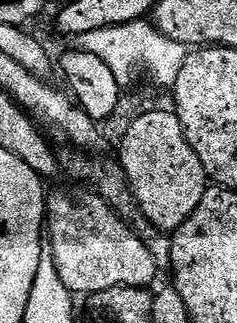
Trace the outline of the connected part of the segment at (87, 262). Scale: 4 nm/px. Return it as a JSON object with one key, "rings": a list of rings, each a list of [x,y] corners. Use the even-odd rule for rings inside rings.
{"rings":[[[50,193],[47,198],[47,240],[51,244],[51,252],[55,254],[55,268],[59,270],[63,284],[67,284],[75,296],[92,296],[107,288],[120,286],[152,287],[152,282],[159,277],[159,271],[145,242],[98,194],[84,193],[78,198]]]}

